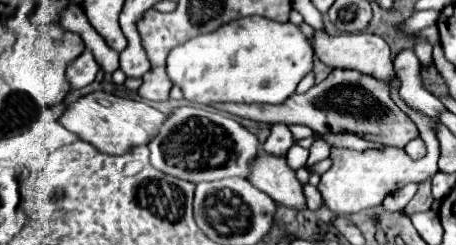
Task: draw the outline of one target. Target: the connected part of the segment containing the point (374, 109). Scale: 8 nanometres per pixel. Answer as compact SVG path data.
M335 68L323 82L309 88L305 94L293 94L287 98L287 102L269 106L269 104L235 104L235 102L223 102L223 104L209 104L217 110L229 112L239 118L249 118L255 122L267 122L267 124L303 124L311 128L317 134L327 132L351 132L361 136L363 140L377 142L383 146L395 146L403 148L409 140L419 136L417 126L411 120L411 126L407 126L407 114L399 110L399 106L391 100L391 84L387 80L377 80L373 76L355 72L355 70L341 70Z

